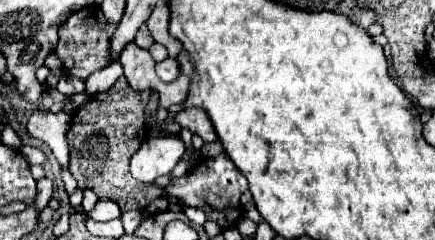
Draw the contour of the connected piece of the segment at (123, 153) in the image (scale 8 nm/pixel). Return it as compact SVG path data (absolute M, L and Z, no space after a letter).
M121 76L115 86L91 98L85 106L73 114L71 130L67 132L71 146L71 174L79 188L93 190L103 200L113 200L121 206L121 212L143 210L155 198L163 196L163 188L157 184L145 184L129 174L129 160L139 150L141 138L145 138L145 106L151 92L139 92L129 86Z

